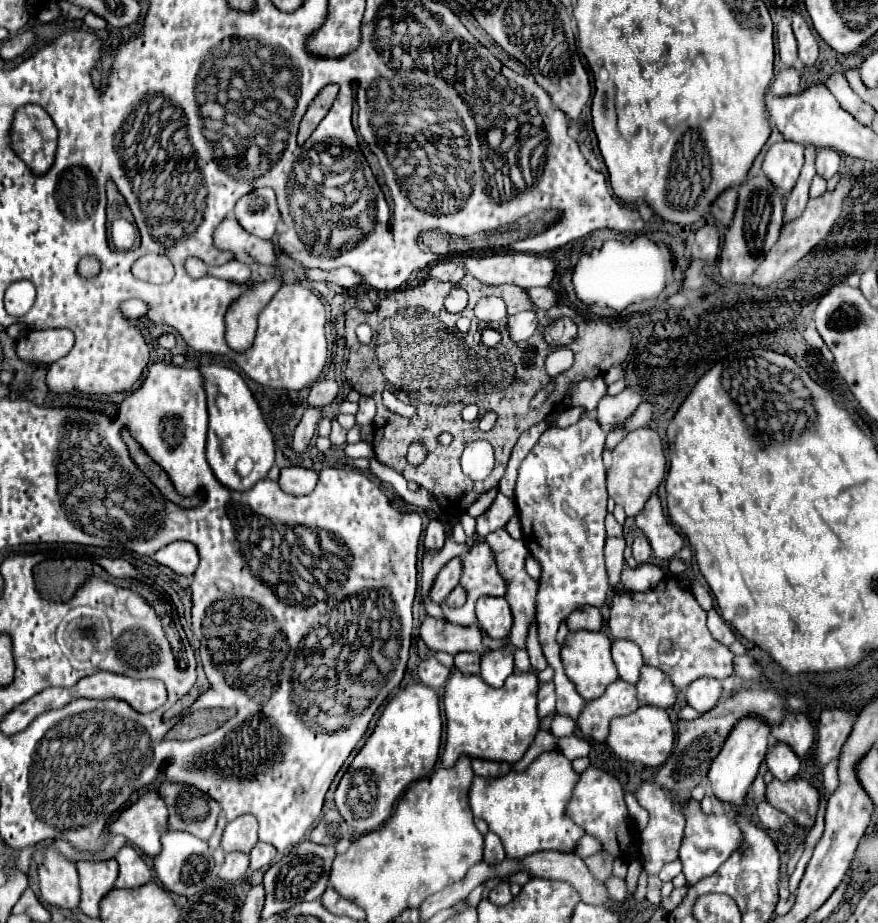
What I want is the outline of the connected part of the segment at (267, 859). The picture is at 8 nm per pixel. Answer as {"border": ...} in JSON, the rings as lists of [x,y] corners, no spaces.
{"border":[[[256,843],[252,853],[250,853],[250,869],[256,871],[256,869],[262,869],[262,867],[268,867],[274,857],[276,857],[276,849],[268,843]]]}

